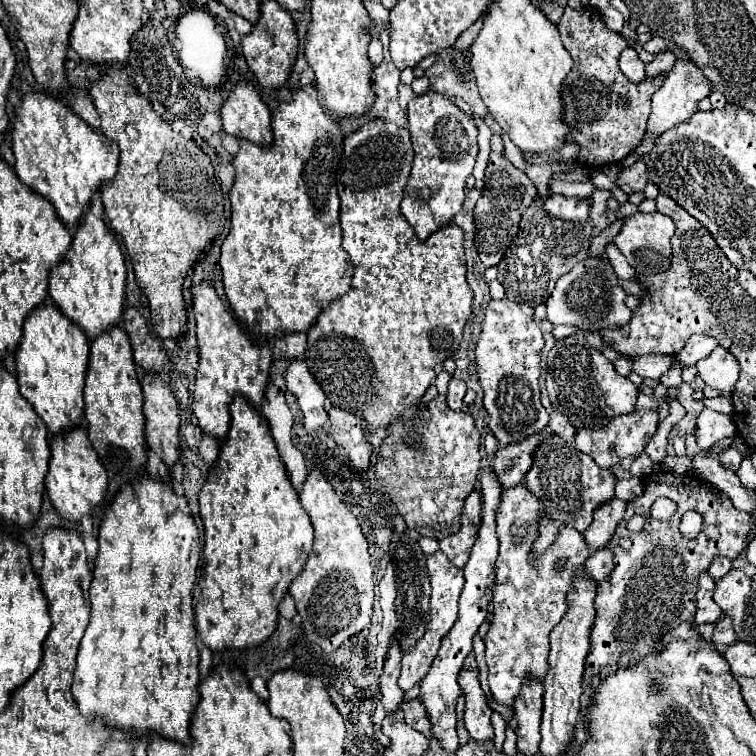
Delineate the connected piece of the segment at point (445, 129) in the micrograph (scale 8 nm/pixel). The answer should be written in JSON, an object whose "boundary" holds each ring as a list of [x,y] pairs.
{"boundary":[[[435,91],[411,99],[407,105],[407,119],[415,159],[401,201],[401,213],[413,227],[415,235],[425,239],[447,225],[465,201],[465,181],[471,175],[477,157],[477,127],[457,105]]]}

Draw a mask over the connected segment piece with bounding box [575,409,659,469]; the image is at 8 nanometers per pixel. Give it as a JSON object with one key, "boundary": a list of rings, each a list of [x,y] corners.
{"boundary":[[[637,409],[633,415],[621,415],[613,419],[607,427],[603,429],[579,429],[575,435],[577,449],[587,453],[601,469],[611,469],[613,465],[619,465],[625,457],[637,457],[643,453],[645,445],[651,441],[651,437],[657,431],[659,415],[655,411],[645,411]]]}

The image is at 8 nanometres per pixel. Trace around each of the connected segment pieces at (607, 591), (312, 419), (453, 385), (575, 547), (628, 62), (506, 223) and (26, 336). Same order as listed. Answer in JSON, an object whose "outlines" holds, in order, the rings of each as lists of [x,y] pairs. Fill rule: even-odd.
{"outlines":[[[[663,471],[643,477],[643,493],[627,503],[625,517],[609,541],[609,549],[615,553],[615,569],[597,589],[597,617],[591,631],[591,653],[585,665],[585,681],[593,683],[593,677],[607,663],[621,661],[623,657],[643,659],[653,651],[665,631],[677,627],[685,619],[693,619],[697,609],[695,593],[699,573],[707,571],[713,557],[727,557],[733,561],[747,547],[751,529],[751,513],[737,511],[725,493],[717,487],[709,487],[697,477]],[[657,497],[667,497],[677,503],[677,511],[669,521],[657,521],[651,517],[649,511]],[[689,509],[695,509],[703,517],[701,531],[695,539],[683,539],[679,531],[679,521]],[[633,515],[643,515],[647,519],[643,529],[637,533],[627,529],[627,521]],[[621,537],[629,537],[633,541],[631,549],[619,547]]],[[[291,359],[285,371],[285,383],[287,383],[287,389],[297,397],[297,403],[305,415],[305,421],[303,421],[305,429],[319,431],[327,421],[327,411],[323,407],[325,393],[315,383],[303,359]]],[[[453,377],[449,381],[449,391],[447,391],[447,403],[453,411],[459,411],[461,409],[461,403],[463,403],[463,397],[465,397],[465,391],[467,391],[467,385],[463,379],[459,377]]],[[[525,483],[509,487],[503,491],[501,507],[497,509],[497,537],[499,537],[499,557],[495,567],[495,593],[493,593],[493,623],[487,635],[485,661],[489,667],[489,687],[497,703],[511,705],[521,689],[527,675],[543,679],[549,655],[549,631],[561,621],[567,611],[565,595],[569,591],[571,575],[579,571],[589,557],[587,543],[583,535],[561,525],[557,539],[547,547],[535,561],[531,561],[531,545],[539,535],[539,515],[543,513],[543,503],[537,499]],[[557,559],[565,559],[563,571],[557,571]]],[[[625,49],[619,57],[619,69],[623,71],[623,75],[631,81],[631,83],[641,83],[645,79],[645,65],[643,61],[637,57],[637,53],[633,49]]],[[[493,133],[489,143],[491,143],[491,155],[489,155],[489,165],[485,169],[485,187],[483,187],[481,199],[475,205],[473,217],[475,217],[477,253],[479,253],[485,267],[495,267],[505,257],[509,243],[513,243],[513,239],[519,231],[521,211],[525,211],[525,207],[529,207],[535,201],[537,187],[523,171],[513,167],[503,157],[503,141],[501,141],[499,133]]],[[[51,299],[25,317],[23,337],[15,351],[19,391],[33,405],[53,435],[79,425],[83,419],[83,385],[87,361],[89,339],[85,331],[69,321]]]]}

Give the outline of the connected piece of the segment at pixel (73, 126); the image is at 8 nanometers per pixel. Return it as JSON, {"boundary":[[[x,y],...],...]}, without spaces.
{"boundary":[[[25,93],[21,97],[21,105],[15,109],[15,123],[11,129],[11,147],[15,155],[15,171],[19,179],[29,185],[39,195],[47,197],[61,221],[69,227],[75,227],[81,219],[81,215],[89,209],[91,195],[99,191],[99,185],[103,181],[111,181],[117,173],[119,165],[119,147],[115,141],[107,139],[99,129],[89,127],[69,105],[65,105],[61,99],[45,93]]]}

